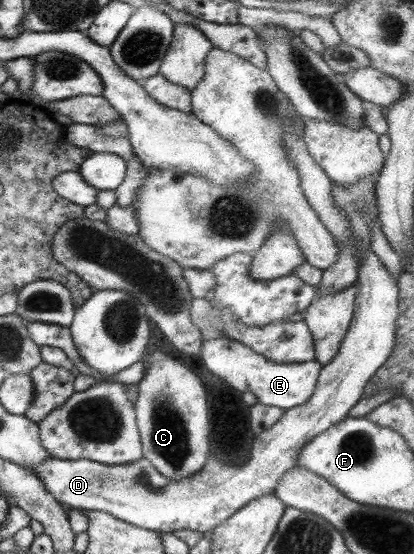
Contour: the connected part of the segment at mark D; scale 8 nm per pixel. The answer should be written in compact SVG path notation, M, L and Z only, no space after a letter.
M353 242L357 246L357 272L355 280L354 313L350 326L344 338L338 346L334 358L325 366L321 366L318 378L310 398L304 404L294 406L283 411L282 416L268 430L254 436L248 457L238 461L238 465L224 465L216 458L210 456L206 464L194 475L182 479L166 479L146 460L140 459L121 465L103 465L88 459L62 460L48 458L44 462L38 462L34 468L27 468L38 481L42 482L44 489L62 506L72 509L92 510L106 512L122 522L160 532L174 532L174 530L194 530L202 534L212 530L231 514L242 509L248 502L260 496L274 492L280 475L285 470L296 467L296 456L300 448L310 442L317 434L330 428L333 424L344 420L348 411L362 397L364 386L369 382L380 366L389 358L394 348L394 322L398 314L398 290L397 281L392 279L380 260L361 242Z

